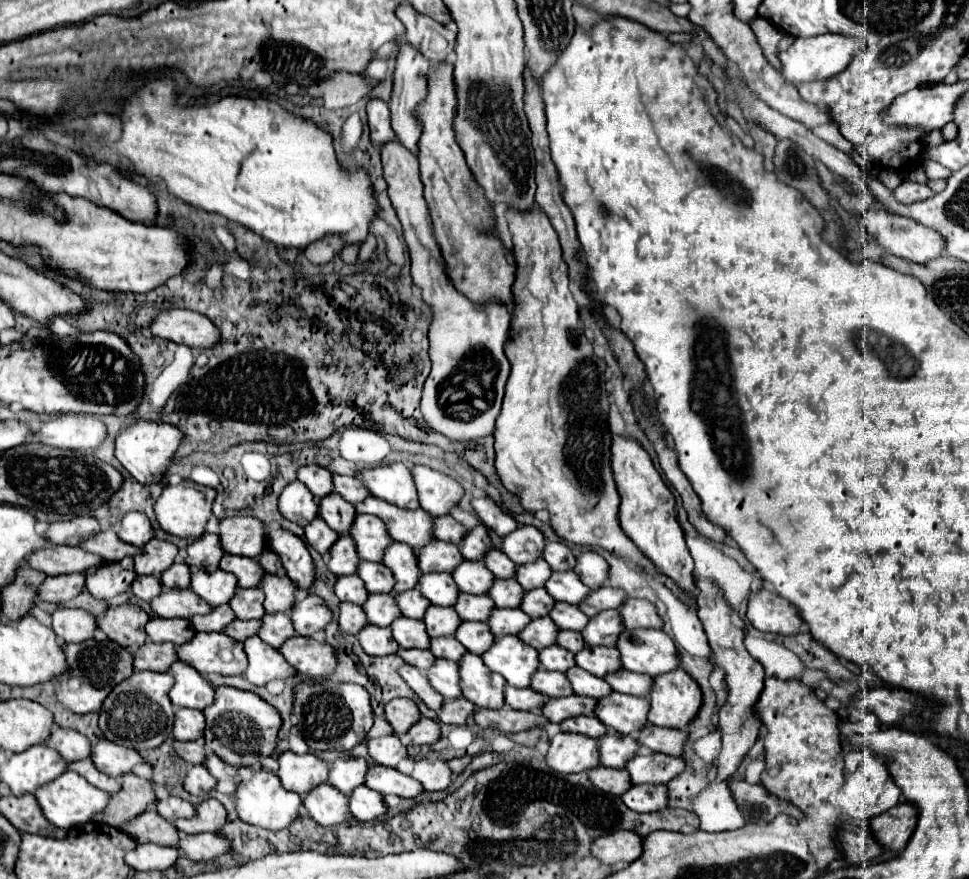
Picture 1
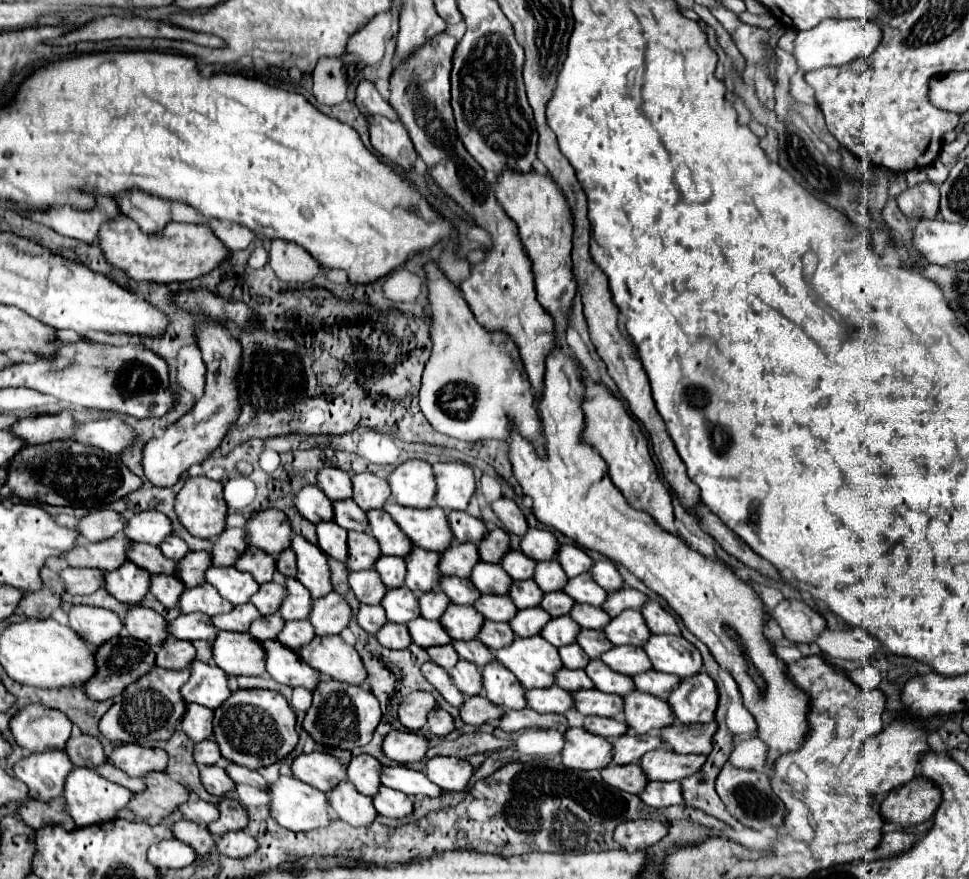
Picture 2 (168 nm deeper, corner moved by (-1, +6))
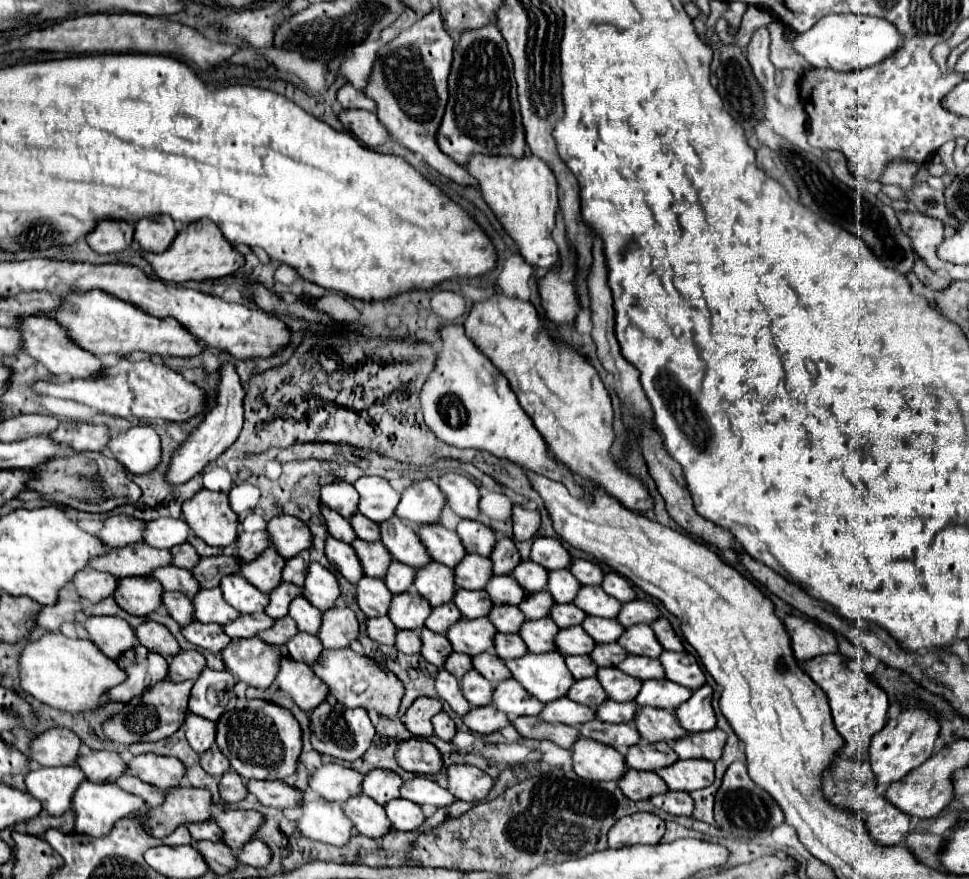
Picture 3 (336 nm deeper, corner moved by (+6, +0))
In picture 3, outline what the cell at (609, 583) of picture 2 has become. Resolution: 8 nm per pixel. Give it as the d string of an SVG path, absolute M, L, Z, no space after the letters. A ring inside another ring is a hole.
M616 572L606 574L606 578L604 578L604 582L602 582L602 590L604 590L606 594L614 596L614 598L620 600L620 602L632 602L632 600L638 598L638 594L636 594L636 590L630 586L630 582L628 582L624 576L616 574Z

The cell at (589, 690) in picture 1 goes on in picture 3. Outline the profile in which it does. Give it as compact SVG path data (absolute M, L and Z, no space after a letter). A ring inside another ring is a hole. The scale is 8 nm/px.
M600 668L596 678L600 680L608 698L616 700L616 702L634 700L640 692L640 686L642 686L642 680L636 680L628 674L624 674L620 668Z

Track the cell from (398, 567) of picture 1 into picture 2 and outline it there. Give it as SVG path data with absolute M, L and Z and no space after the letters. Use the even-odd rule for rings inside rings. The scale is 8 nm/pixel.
M413 546L411 552L405 556L405 564L407 564L405 586L413 594L433 590L435 582L439 582L439 578L441 578L437 562L439 562L437 552L429 552L429 550L423 550L419 546Z

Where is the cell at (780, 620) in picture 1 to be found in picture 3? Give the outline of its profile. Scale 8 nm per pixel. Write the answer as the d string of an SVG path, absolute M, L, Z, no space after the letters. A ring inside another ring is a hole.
M786 616L784 624L792 636L792 648L798 662L808 662L814 656L838 652L836 636L818 622L800 616Z

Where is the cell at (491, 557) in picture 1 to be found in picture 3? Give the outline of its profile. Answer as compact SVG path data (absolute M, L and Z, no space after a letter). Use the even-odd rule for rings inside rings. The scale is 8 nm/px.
M532 560L528 562L522 562L514 572L512 576L518 580L518 584L526 590L526 592L542 592L546 590L546 584L548 584L548 570Z

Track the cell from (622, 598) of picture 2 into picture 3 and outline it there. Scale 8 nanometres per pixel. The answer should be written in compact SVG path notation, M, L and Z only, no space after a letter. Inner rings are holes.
M644 600L626 602L618 614L618 622L626 628L634 624L652 624L658 618L660 618L660 610L656 608L656 604Z

